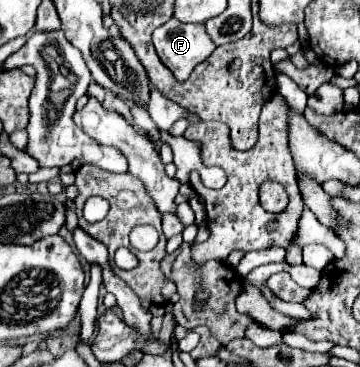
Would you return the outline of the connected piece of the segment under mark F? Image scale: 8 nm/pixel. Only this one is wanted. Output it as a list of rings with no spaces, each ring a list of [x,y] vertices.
[[[175,17],[153,31],[153,45],[177,81],[185,81],[193,67],[205,61],[215,49],[203,25],[181,23]]]

